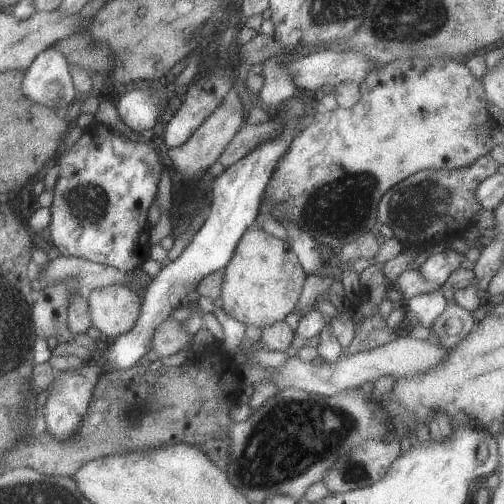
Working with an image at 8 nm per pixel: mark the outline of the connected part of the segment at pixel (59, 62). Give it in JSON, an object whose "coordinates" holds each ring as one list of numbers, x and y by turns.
{"coordinates":[[53,45,43,49,24,71,20,90,33,102,62,112,76,90,64,54]]}

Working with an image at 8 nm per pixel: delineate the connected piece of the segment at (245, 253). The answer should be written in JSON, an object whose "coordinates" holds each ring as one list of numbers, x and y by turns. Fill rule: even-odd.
{"coordinates":[[257,226,243,233,233,256,223,270,221,308,244,325,253,325,257,328,283,321,287,314,295,312,307,275,288,242,263,232]]}

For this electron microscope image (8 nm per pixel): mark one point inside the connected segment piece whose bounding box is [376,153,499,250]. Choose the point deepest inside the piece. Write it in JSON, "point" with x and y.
{"point":[428,208]}

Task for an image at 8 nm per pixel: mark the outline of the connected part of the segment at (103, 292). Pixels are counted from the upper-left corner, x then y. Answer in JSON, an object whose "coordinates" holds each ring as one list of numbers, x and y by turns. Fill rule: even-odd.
{"coordinates":[[127,285,94,288,86,296,91,324,99,330,102,341,110,341,133,328,140,313,140,291]]}

